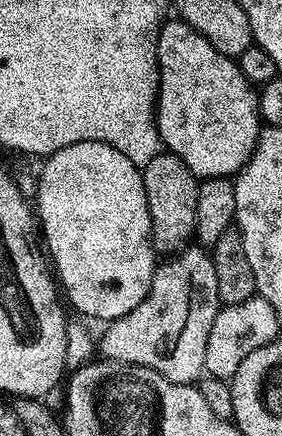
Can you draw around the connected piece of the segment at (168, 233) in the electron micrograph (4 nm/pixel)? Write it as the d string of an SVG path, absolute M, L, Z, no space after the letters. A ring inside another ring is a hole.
M171 153L156 155L154 161L142 168L142 174L146 189L146 205L150 209L152 222L152 250L157 253L175 253L196 233L200 188L198 176L177 155Z

